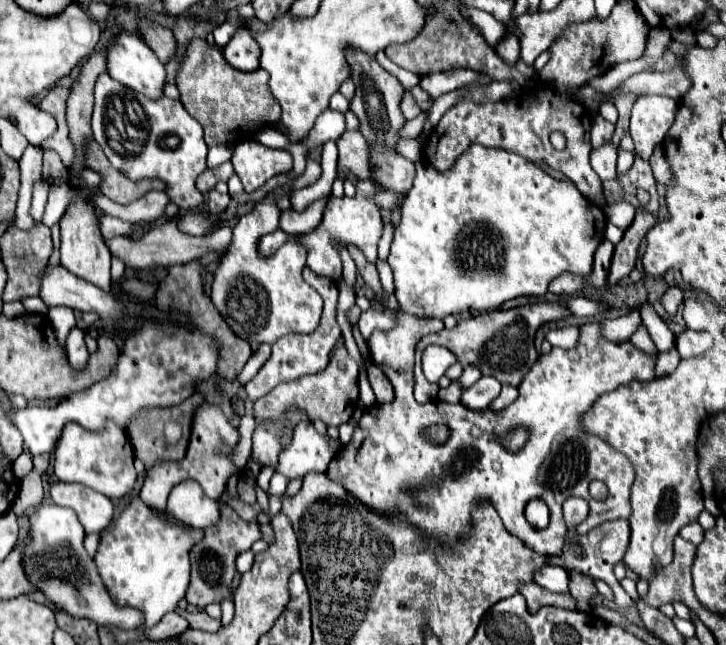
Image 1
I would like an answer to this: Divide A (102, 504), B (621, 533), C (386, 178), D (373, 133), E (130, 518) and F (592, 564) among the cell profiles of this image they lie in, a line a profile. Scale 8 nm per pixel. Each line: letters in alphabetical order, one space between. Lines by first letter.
A
B F
C D
E

